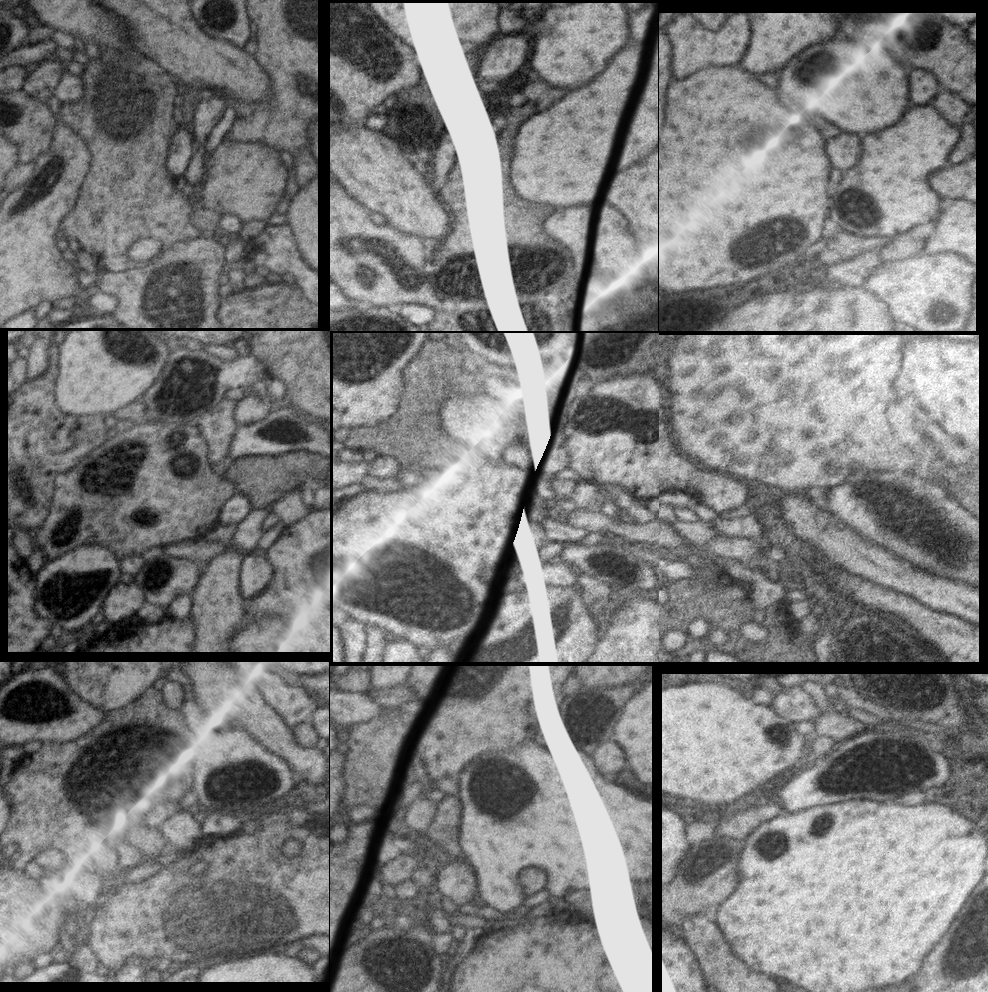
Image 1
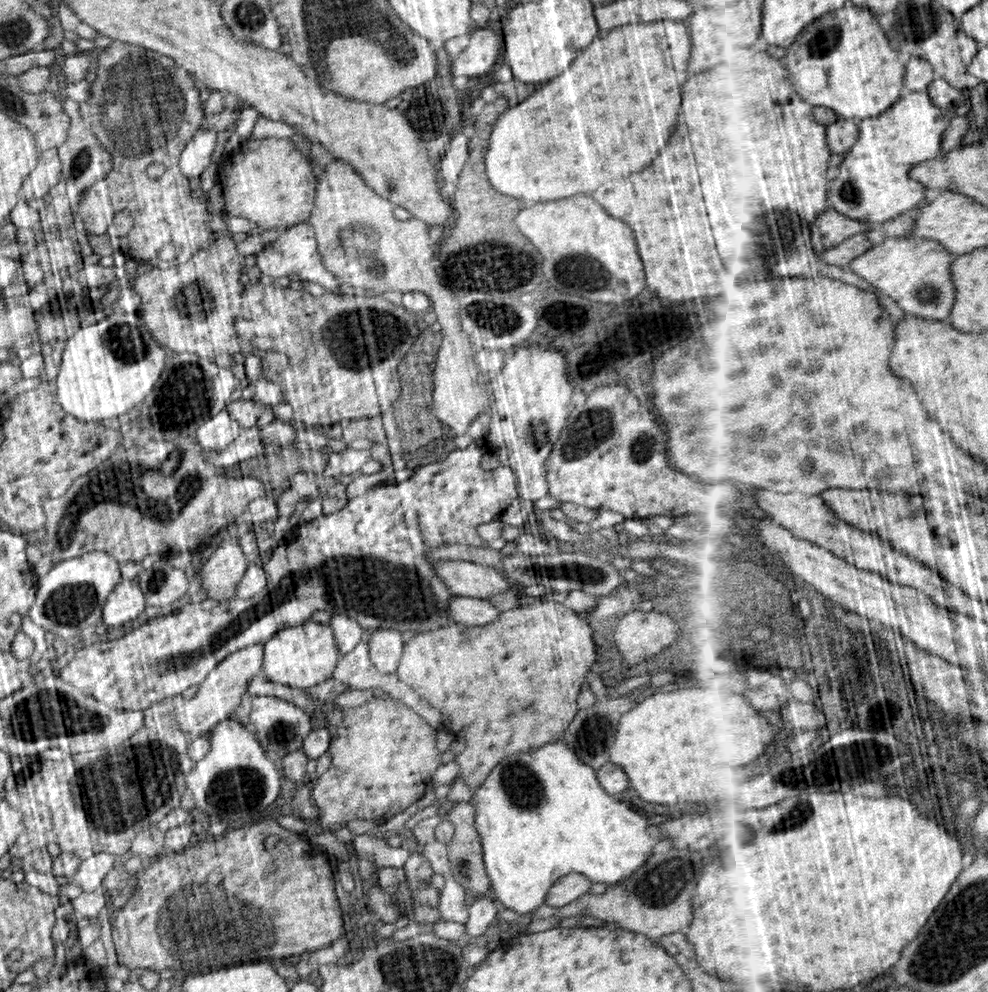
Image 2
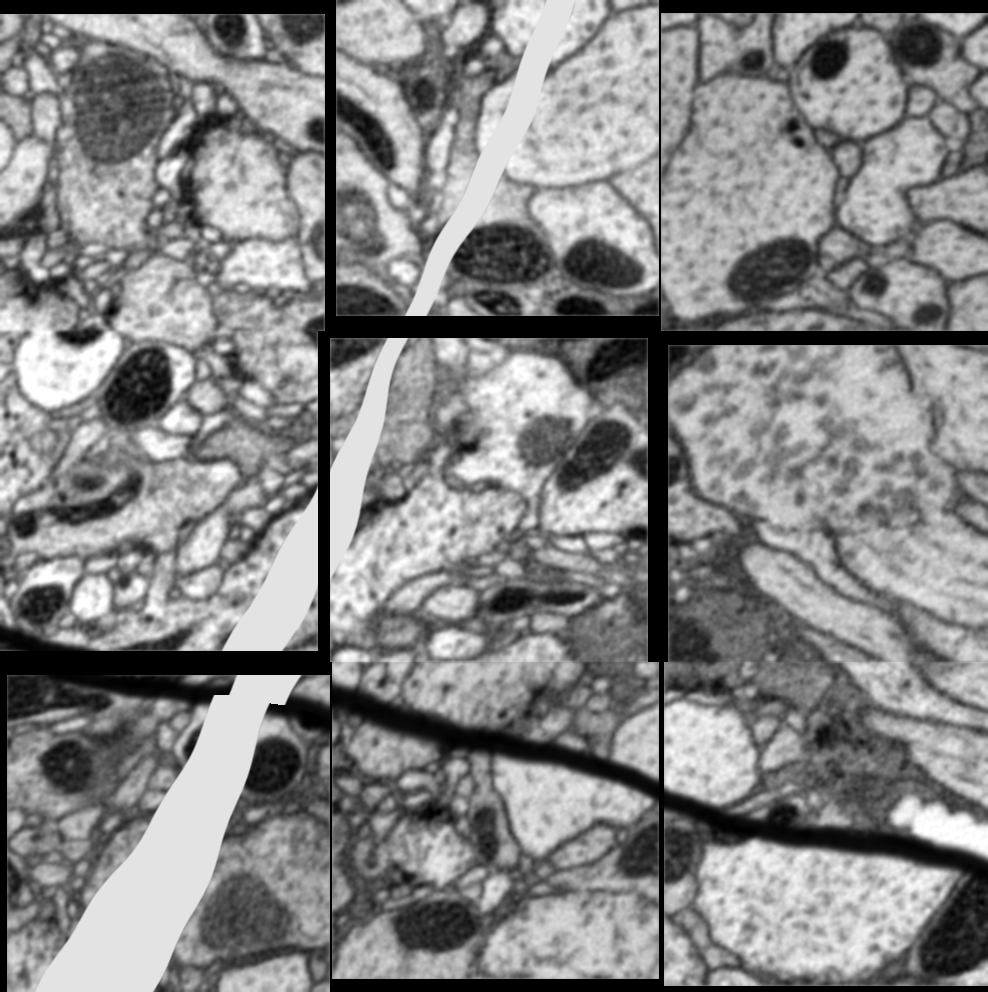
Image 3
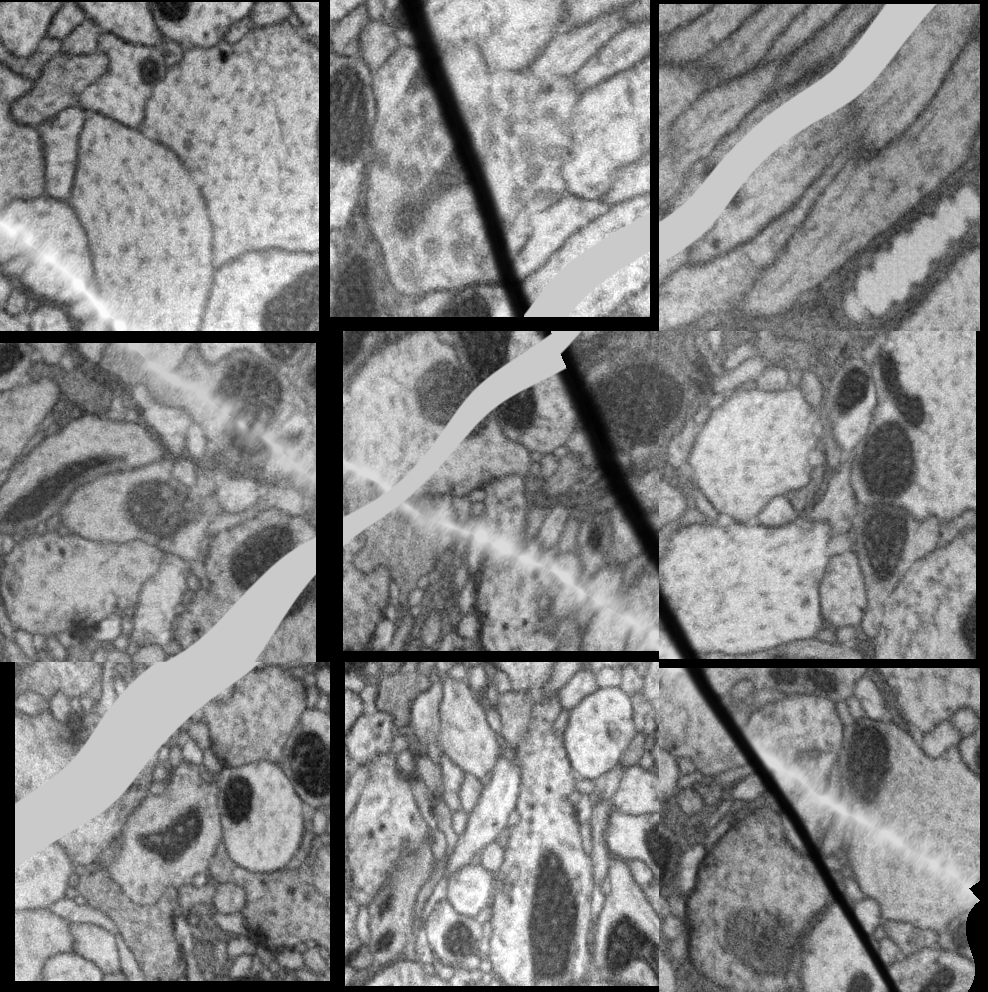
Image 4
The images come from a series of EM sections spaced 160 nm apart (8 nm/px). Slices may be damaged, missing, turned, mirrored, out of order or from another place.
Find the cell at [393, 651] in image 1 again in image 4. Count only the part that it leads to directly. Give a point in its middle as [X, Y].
[604, 639]

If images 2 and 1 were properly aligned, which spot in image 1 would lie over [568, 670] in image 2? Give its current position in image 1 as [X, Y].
[564, 649]

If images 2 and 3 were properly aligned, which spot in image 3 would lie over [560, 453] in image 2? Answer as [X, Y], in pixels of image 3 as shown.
[569, 472]

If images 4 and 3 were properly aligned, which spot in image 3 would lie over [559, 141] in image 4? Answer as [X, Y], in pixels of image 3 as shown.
[867, 498]

